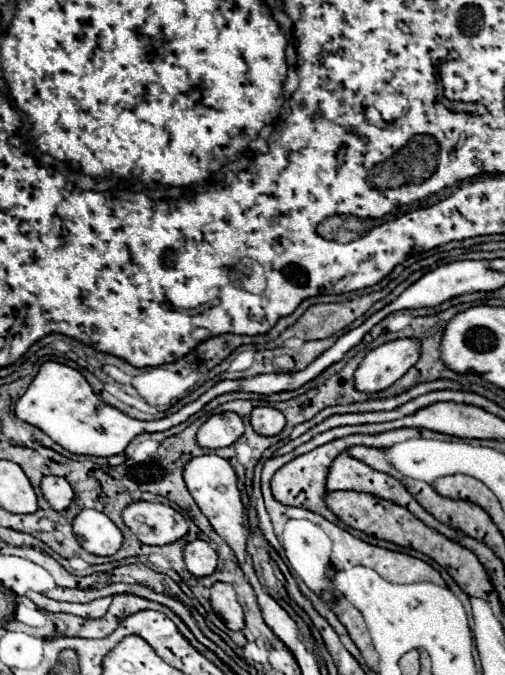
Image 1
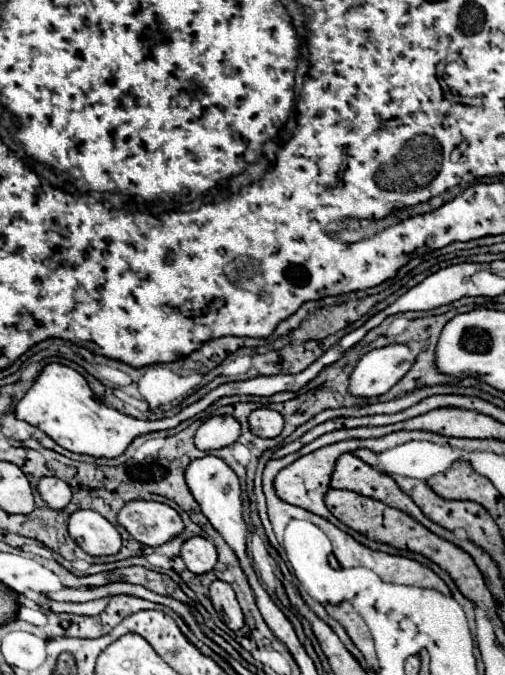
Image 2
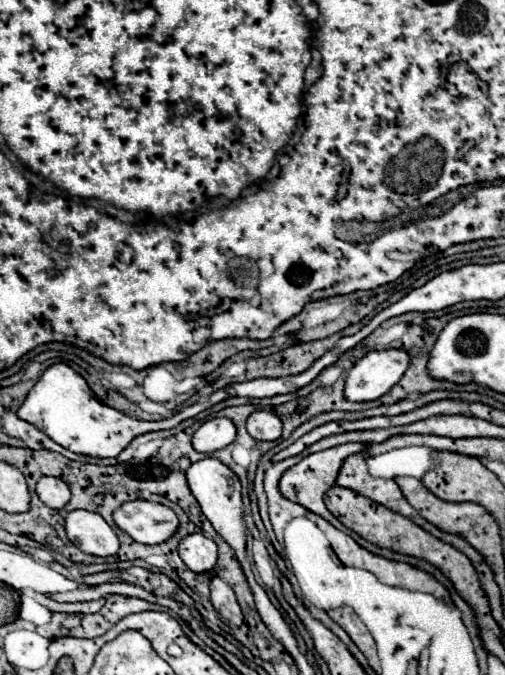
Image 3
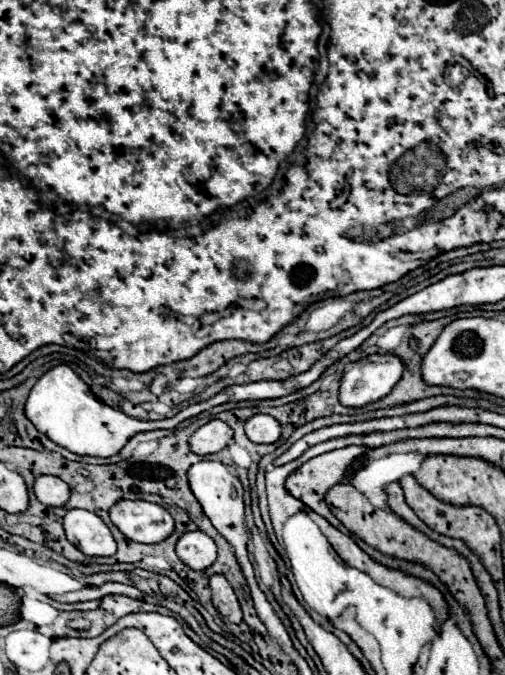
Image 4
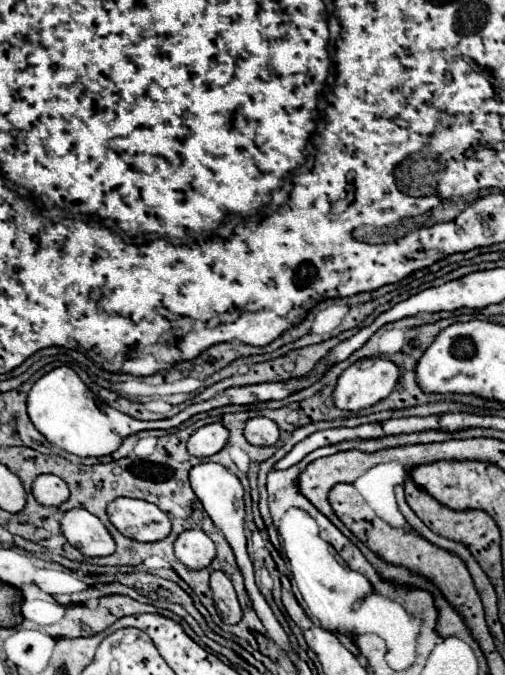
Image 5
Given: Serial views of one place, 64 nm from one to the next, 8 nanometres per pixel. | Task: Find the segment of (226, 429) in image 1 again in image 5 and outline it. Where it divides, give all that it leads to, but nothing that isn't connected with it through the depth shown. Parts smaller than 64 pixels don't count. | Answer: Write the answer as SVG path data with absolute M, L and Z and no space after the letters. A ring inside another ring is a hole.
M208 424L208 426L202 426L198 428L190 438L188 438L188 452L192 456L198 456L198 458L208 458L216 452L220 452L224 448L228 440L228 430L222 426L222 424Z

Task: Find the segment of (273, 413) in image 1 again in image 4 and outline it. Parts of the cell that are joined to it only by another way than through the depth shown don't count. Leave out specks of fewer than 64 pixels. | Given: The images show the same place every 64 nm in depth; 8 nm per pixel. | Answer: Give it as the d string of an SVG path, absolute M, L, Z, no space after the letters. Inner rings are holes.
M256 414L246 422L246 436L256 444L274 444L280 438L280 424L272 416Z

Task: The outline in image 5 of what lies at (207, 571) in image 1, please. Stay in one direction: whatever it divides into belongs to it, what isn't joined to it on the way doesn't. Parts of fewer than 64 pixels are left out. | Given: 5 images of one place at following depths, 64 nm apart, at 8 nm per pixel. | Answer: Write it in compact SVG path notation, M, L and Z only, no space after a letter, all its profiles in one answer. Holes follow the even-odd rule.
M192 528L192 530L182 532L176 538L174 554L188 568L200 570L200 568L210 566L210 562L216 556L216 548L214 548L214 542L210 540L210 536L206 536L200 528Z

